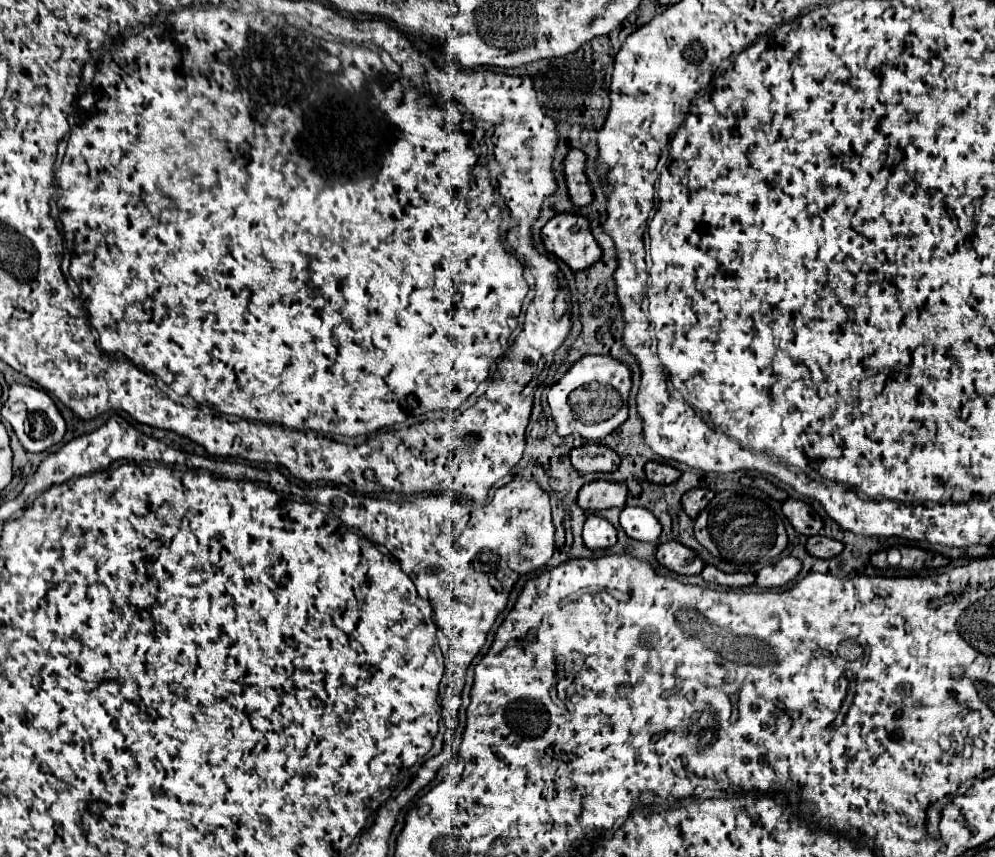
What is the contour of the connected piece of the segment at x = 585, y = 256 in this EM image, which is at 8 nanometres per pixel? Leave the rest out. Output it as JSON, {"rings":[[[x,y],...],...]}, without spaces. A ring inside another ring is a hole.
{"rings":[[[579,213],[555,215],[541,233],[547,251],[563,259],[573,271],[591,267],[599,257],[599,243],[591,235],[591,223]]]}

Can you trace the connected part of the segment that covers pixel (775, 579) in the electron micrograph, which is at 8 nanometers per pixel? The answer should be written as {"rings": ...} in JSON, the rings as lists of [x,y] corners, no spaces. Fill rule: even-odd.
{"rings":[[[791,557],[791,559],[779,559],[773,565],[763,567],[757,573],[757,585],[759,587],[781,587],[785,583],[789,583],[791,579],[797,577],[797,573],[801,571],[801,561]]]}

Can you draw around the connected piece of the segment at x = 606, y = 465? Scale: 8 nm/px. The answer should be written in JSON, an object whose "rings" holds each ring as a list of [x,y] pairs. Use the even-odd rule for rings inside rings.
{"rings":[[[585,443],[571,449],[571,463],[579,473],[609,473],[621,463],[619,455],[601,443]]]}

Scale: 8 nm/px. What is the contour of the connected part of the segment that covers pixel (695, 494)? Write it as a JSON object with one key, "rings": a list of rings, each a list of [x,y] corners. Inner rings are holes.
{"rings":[[[691,489],[691,491],[687,491],[685,495],[683,495],[683,499],[681,499],[681,505],[683,505],[683,511],[691,517],[691,519],[695,519],[697,515],[699,515],[699,511],[703,509],[703,507],[707,507],[709,505],[709,501],[715,497],[715,491],[711,491],[711,489]]]}

